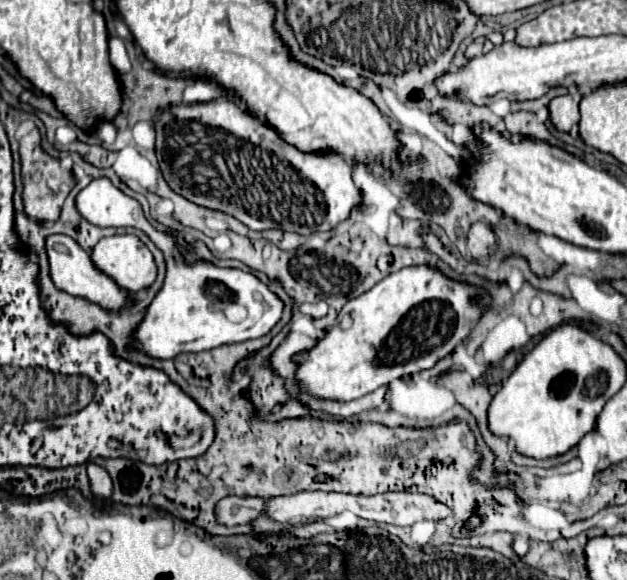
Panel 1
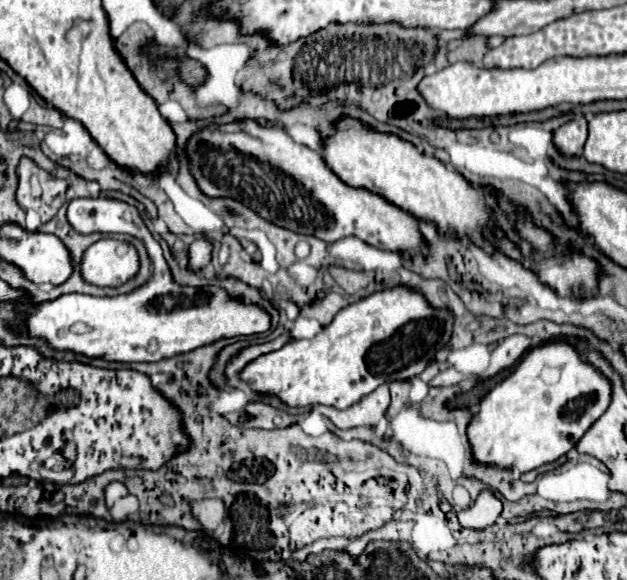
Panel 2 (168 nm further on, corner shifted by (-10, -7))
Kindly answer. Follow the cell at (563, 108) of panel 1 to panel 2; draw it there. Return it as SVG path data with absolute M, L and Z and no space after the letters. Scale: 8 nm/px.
M576 117L554 131L554 147L564 157L580 157L588 137L588 125L584 117Z

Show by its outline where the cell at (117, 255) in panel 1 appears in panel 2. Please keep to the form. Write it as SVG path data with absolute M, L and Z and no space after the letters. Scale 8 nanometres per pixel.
M100 239L84 251L80 261L82 279L98 287L118 287L138 271L138 253L126 241Z

